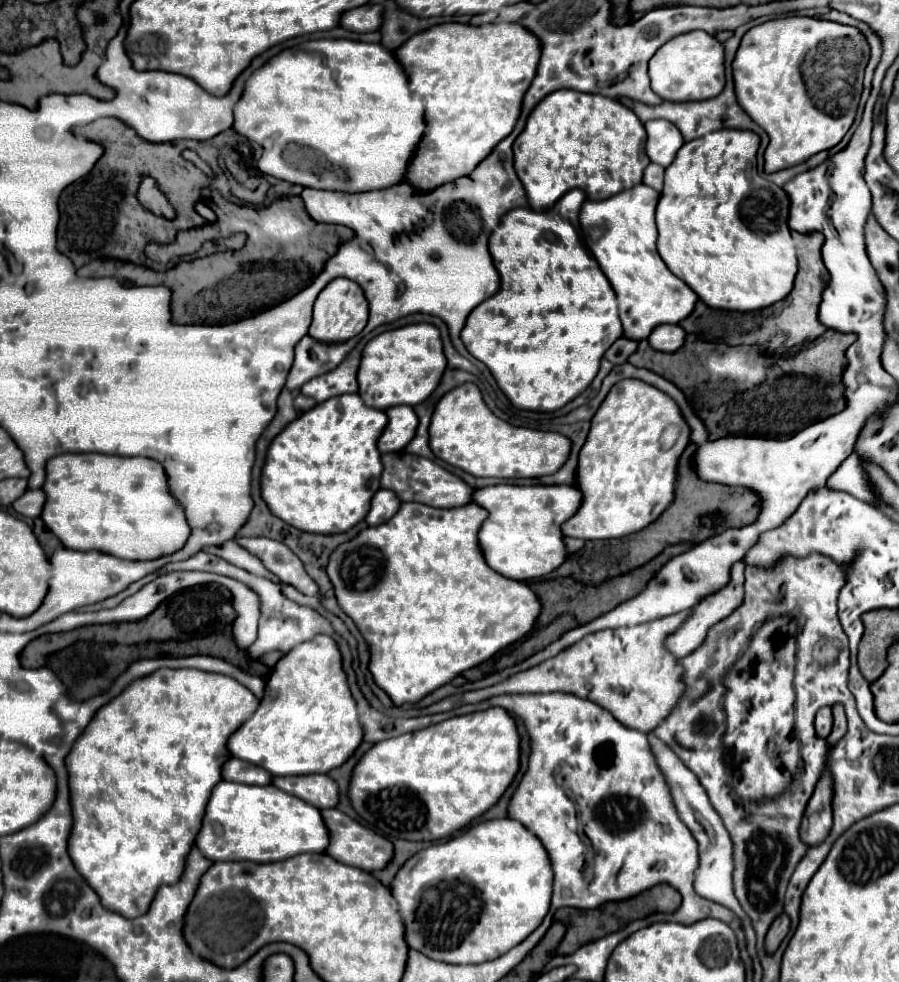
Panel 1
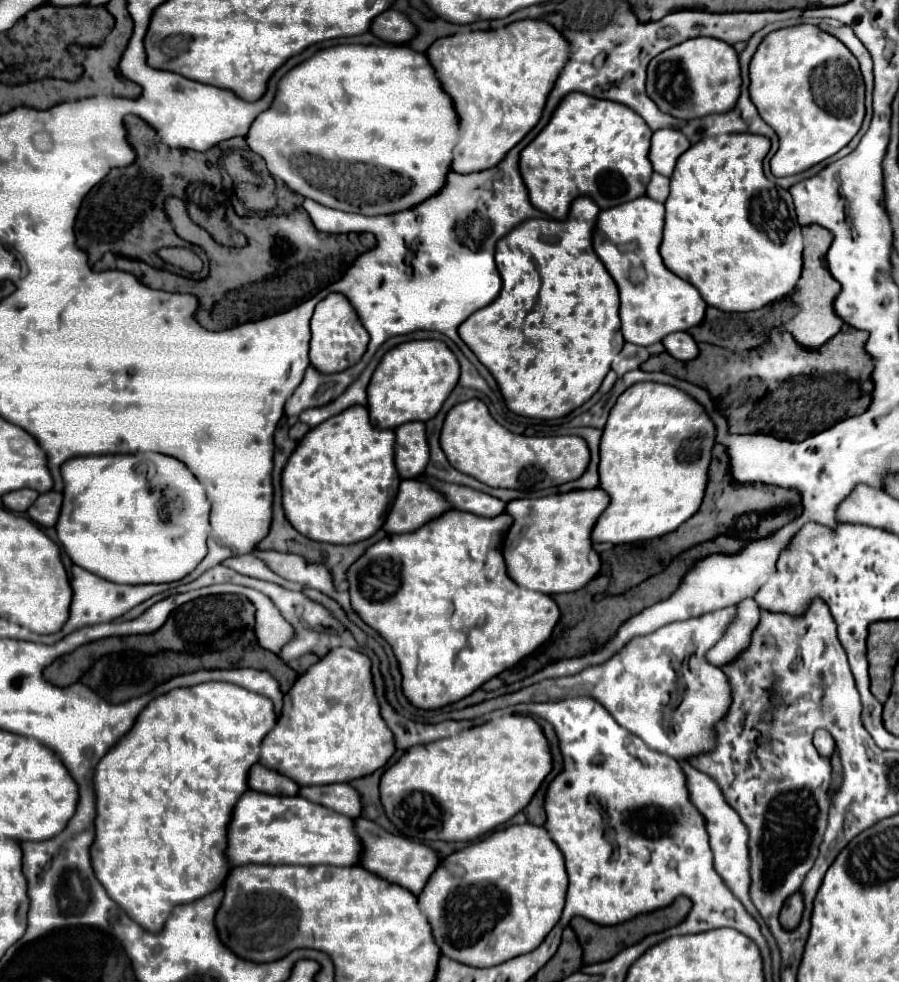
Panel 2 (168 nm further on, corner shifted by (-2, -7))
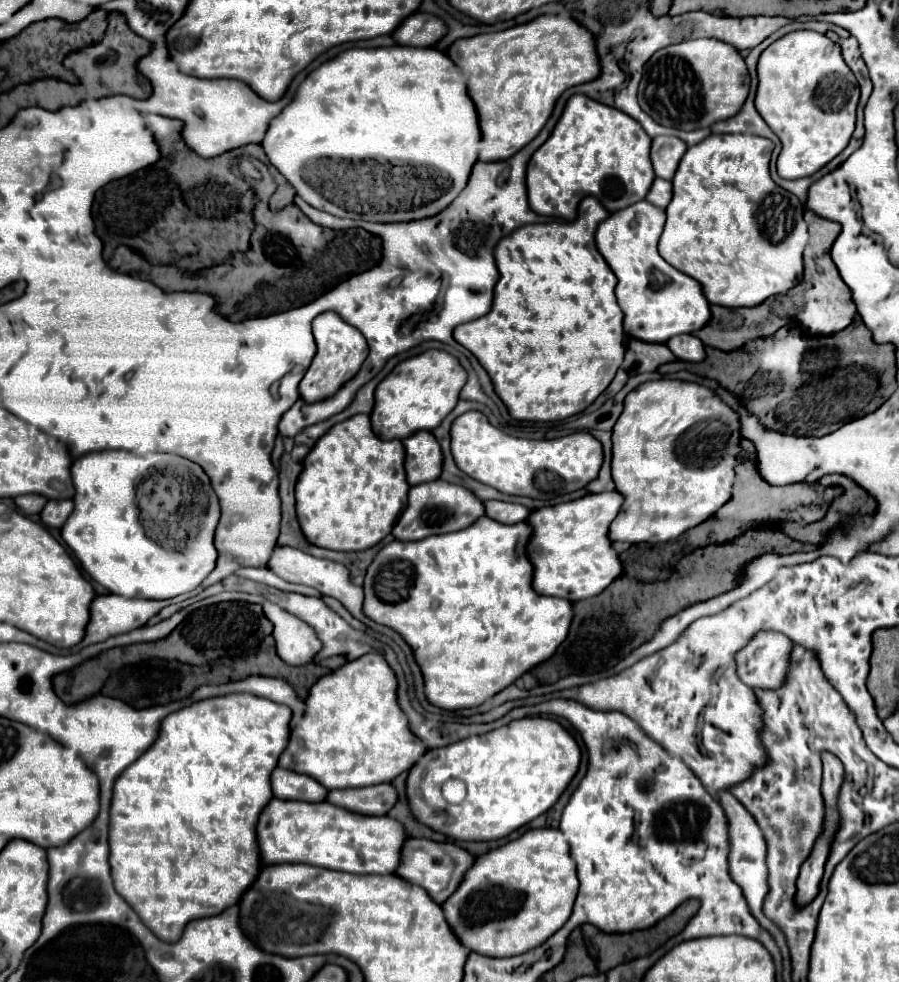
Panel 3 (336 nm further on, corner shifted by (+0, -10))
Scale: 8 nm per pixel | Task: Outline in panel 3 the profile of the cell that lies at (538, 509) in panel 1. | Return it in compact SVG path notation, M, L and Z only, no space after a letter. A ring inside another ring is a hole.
M617 491L589 493L581 499L541 507L529 513L527 525L533 529L527 543L527 557L533 565L533 589L539 595L553 595L567 601L579 601L599 595L619 573L619 555L611 549L607 529L619 507L623 495Z

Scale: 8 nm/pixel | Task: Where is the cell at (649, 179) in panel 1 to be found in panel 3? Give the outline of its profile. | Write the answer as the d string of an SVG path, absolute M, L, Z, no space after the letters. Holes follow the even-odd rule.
M655 179L645 199L649 203L653 203L655 207L665 209L669 205L669 201L671 201L671 181L667 181L667 179Z

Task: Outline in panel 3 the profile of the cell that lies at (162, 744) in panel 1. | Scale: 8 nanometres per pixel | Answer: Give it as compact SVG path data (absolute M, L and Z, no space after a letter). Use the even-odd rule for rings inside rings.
M233 693L223 697L211 697L197 703L191 703L189 707L183 707L179 711L169 713L159 723L159 735L155 743L137 759L133 761L117 779L113 785L113 797L111 797L111 809L109 809L109 865L111 865L111 879L115 885L115 891L131 905L131 909L139 915L139 919L161 939L161 941L177 941L183 933L183 927L191 919L211 917L227 909L229 905L235 905L245 893L245 889L255 881L259 865L259 849L255 841L255 821L261 813L261 809L267 805L267 801L273 797L269 787L269 775L277 765L277 757L287 745L289 735L289 721L291 721L291 709L279 703L273 703L269 699L259 699L255 695L247 693Z

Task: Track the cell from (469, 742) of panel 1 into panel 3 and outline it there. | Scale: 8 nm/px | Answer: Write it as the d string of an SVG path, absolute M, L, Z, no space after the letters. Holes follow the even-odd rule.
M525 717L511 721L505 727L485 735L473 735L441 749L427 751L405 779L405 797L413 817L425 827L443 833L457 841L495 841L513 833L513 829L529 823L555 805L571 777L577 773L581 751L577 741L553 719ZM447 779L461 779L467 785L467 797L459 805L451 805L441 795L441 785Z

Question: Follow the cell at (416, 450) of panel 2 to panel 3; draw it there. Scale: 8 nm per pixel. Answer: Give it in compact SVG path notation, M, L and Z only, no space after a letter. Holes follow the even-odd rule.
M417 431L403 439L405 445L405 473L409 485L433 481L441 475L441 447L433 433Z

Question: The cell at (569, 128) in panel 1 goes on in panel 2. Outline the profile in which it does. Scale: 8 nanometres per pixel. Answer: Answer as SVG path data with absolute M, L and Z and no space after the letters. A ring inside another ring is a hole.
M571 92L563 98L555 110L549 124L541 134L521 152L521 176L529 190L529 200L533 194L533 206L555 220L565 220L569 206L577 196L589 196L599 208L617 206L645 194L645 188L651 180L653 166L647 158L651 146L651 130L645 120L633 112L629 106L599 100L583 92Z

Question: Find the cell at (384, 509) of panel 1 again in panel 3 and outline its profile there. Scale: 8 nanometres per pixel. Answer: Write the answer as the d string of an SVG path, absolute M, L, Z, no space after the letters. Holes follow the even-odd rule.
M435 479L431 483L413 485L409 489L407 507L401 513L399 521L395 523L391 535L399 541L419 541L419 539L431 537L431 535L451 533L451 531L459 531L463 527L469 527L481 515L483 515L483 501L477 499L469 489Z

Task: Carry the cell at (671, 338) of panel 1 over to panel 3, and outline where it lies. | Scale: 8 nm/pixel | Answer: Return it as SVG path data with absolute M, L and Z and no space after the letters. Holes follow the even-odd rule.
M679 335L679 337L671 337L671 341L667 341L667 347L673 351L673 355L681 361L693 361L699 363L705 359L705 347L703 343L693 337L693 335Z

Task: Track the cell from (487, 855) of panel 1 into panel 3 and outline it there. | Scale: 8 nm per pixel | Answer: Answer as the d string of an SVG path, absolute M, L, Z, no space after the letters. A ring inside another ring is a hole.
M529 829L519 839L513 839L485 855L475 857L475 863L467 869L467 875L451 893L451 899L441 903L445 921L451 933L471 951L485 957L513 957L527 953L541 945L555 931L559 931L573 911L579 881L575 865L569 855L567 839L559 829Z

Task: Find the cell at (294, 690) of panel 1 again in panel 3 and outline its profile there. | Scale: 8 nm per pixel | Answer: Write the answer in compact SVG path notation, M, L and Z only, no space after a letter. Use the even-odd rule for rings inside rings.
M367 653L341 665L333 673L323 675L309 689L309 695L305 699L305 713L289 733L287 749L283 749L283 753L279 755L279 767L291 769L295 773L307 773L321 785L327 785L329 791L387 783L401 771L411 769L411 765L425 753L425 745L417 743L407 729L407 717L397 705L395 689L395 675L379 653Z

